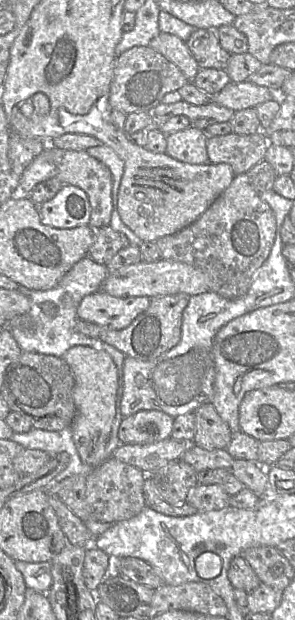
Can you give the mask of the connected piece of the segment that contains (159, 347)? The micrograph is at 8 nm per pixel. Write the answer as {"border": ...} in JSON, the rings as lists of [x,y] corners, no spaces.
{"border":[[[175,294],[152,298],[148,309],[122,330],[111,330],[93,323],[78,320],[75,331],[97,340],[105,342],[125,356],[140,361],[150,361],[175,347],[182,334],[182,315],[188,305],[190,296]]]}

